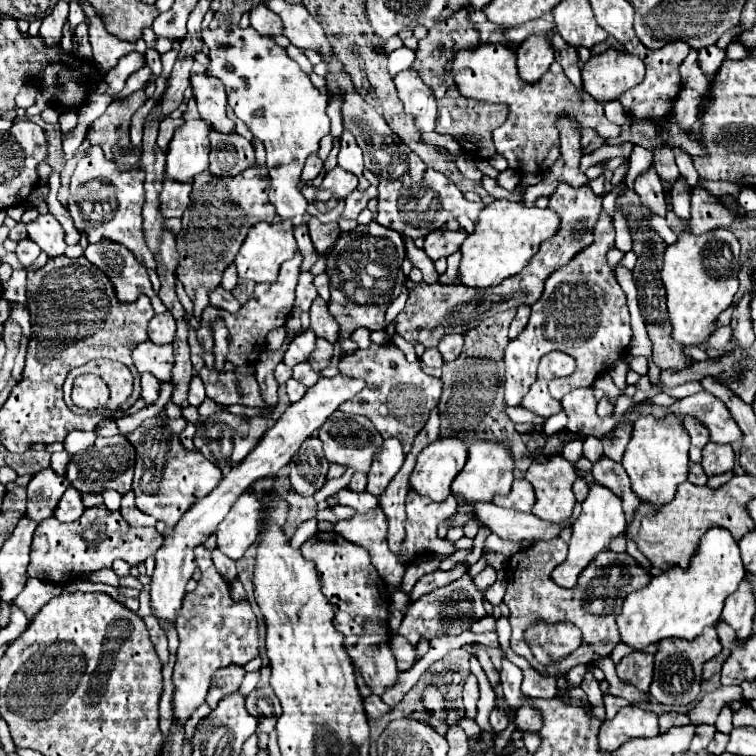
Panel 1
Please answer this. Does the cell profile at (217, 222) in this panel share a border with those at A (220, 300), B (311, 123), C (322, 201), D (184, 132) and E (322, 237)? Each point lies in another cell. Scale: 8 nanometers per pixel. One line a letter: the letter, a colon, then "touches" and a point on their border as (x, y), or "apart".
A: touches (210, 293)
B: touches (268, 187)
C: apart
D: touches (197, 174)
E: apart

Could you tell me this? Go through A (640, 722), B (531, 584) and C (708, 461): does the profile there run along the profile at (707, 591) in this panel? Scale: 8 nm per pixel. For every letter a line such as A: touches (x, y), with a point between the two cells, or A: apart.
A: apart
B: touches (622, 605)
C: apart

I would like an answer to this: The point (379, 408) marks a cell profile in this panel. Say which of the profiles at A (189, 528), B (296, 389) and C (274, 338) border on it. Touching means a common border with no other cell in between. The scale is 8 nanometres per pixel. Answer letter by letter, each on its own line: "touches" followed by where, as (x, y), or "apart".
A: touches (358, 391)
B: apart
C: apart

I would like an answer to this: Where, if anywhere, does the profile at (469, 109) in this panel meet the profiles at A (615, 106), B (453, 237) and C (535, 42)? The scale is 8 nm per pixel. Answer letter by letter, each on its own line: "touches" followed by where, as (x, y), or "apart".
A: apart
B: apart
C: apart

